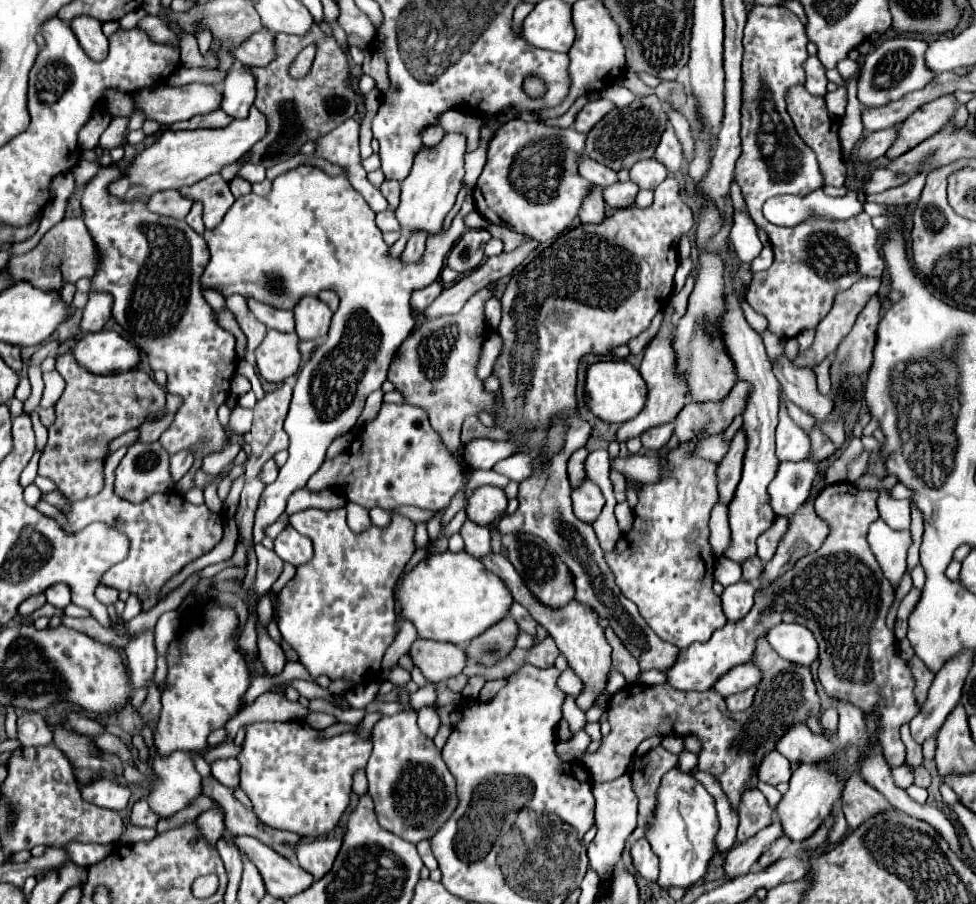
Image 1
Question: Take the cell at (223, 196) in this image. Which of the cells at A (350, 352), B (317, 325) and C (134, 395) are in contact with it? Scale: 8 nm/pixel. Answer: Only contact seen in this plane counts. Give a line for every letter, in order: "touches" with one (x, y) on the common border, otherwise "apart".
A: touches (223, 215)
B: apart
C: apart

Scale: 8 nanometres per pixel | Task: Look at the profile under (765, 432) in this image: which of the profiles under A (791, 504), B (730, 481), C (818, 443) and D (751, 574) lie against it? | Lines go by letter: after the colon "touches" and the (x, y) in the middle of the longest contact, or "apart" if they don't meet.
A: touches (767, 491)
B: touches (742, 464)
C: apart
D: touches (749, 558)

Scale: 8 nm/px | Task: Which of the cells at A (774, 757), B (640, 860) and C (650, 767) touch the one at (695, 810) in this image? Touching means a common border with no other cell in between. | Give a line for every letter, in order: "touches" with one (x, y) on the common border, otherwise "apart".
A: apart
B: touches (655, 855)
C: touches (657, 790)

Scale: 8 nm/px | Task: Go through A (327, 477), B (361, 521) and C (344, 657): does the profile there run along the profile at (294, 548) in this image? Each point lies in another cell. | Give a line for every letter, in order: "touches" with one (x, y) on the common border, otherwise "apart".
A: apart
B: apart
C: touches (310, 542)

